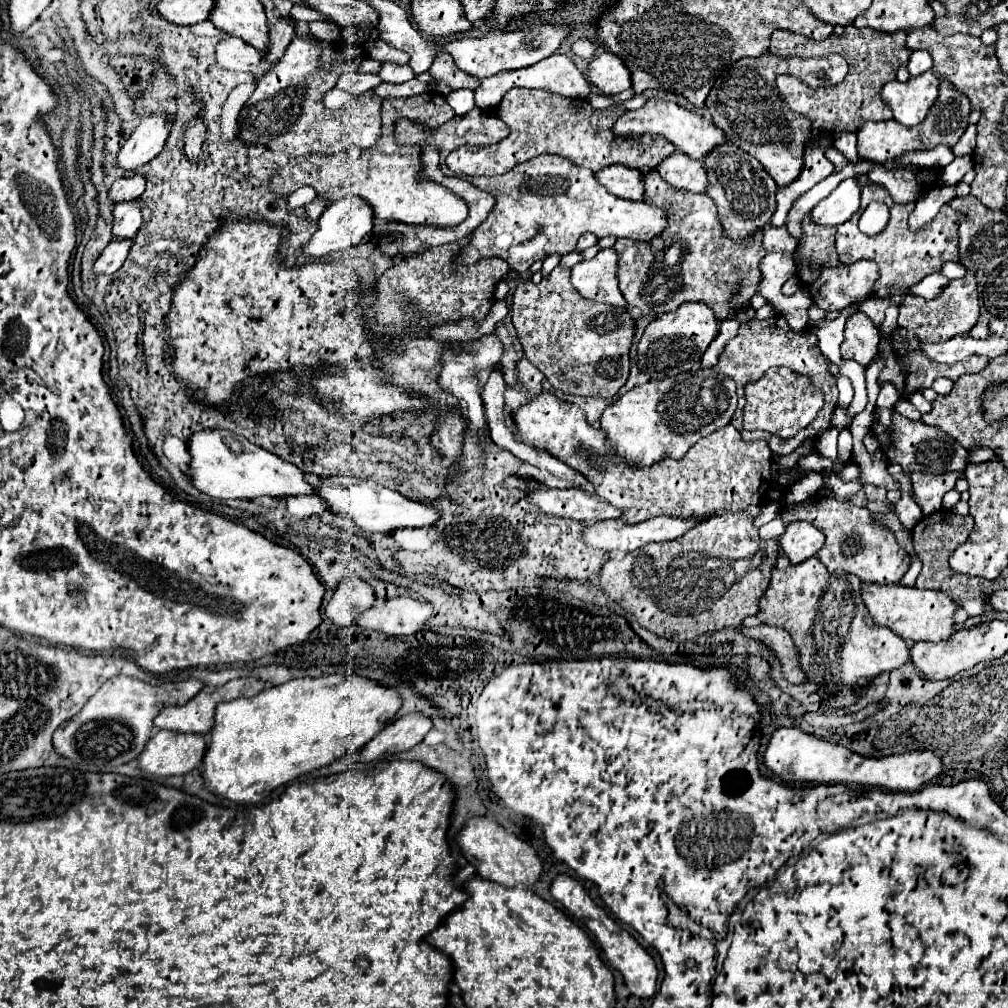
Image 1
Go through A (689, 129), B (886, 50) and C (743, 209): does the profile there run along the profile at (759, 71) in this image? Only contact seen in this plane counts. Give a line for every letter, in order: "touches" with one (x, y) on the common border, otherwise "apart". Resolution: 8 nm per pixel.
A: touches (718, 126)
B: touches (804, 81)
C: touches (755, 159)

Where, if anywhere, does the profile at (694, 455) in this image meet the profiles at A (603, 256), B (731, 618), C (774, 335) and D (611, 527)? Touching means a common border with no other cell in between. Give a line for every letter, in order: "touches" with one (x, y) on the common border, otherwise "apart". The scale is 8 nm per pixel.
A: apart
B: touches (728, 511)
C: touches (769, 444)
D: touches (661, 515)

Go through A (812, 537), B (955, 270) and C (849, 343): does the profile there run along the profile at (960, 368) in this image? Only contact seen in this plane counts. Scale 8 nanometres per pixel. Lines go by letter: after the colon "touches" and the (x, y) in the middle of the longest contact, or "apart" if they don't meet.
A: apart
B: apart
C: touches (878, 346)

